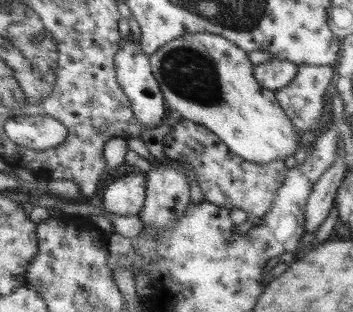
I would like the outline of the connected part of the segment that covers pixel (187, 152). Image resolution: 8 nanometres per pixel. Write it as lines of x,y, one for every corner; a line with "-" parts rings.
182,118
166,133
162,140
162,151
165,157
187,162
193,170
196,184
203,199
217,207
242,209
255,220
258,220
270,206
275,192
285,177
286,169
283,160
271,163
250,163
231,153
227,146
206,127

